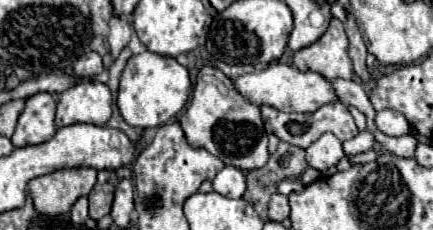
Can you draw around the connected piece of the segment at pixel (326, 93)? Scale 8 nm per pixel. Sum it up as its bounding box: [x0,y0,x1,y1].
[234,64,340,114]

